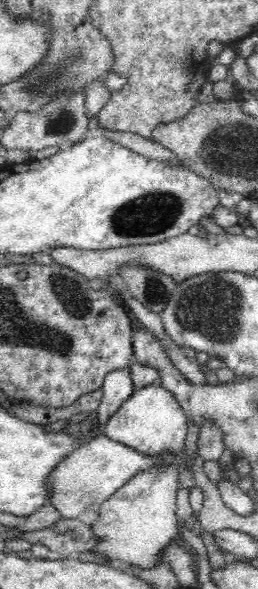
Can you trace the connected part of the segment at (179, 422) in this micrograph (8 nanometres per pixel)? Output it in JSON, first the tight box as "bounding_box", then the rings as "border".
{"bounding_box":[103,384,187,457],"border":[[[150,384],[142,389],[135,389],[120,405],[120,409],[106,421],[103,433],[112,441],[119,441],[142,455],[160,455],[167,451],[179,457],[186,439],[187,420],[187,415],[173,393],[161,387],[161,384]]]}

